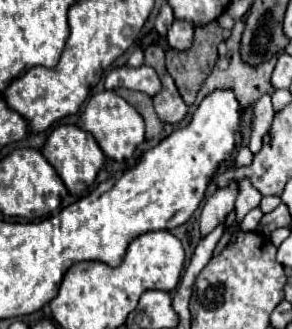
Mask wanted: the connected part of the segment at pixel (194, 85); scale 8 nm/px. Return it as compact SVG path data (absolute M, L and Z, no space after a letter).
M214 20L206 26L194 28L194 42L190 50L166 52L166 68L186 104L194 104L202 82L212 72L218 58L218 44L224 36L224 28Z

